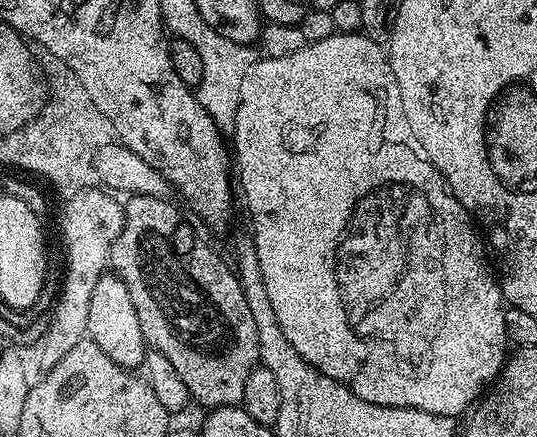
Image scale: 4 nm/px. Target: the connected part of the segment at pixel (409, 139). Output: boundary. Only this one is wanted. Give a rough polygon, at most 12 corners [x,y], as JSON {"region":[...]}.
{"region":[[387,49],[258,58],[232,160],[296,354],[458,418],[508,359]]}

